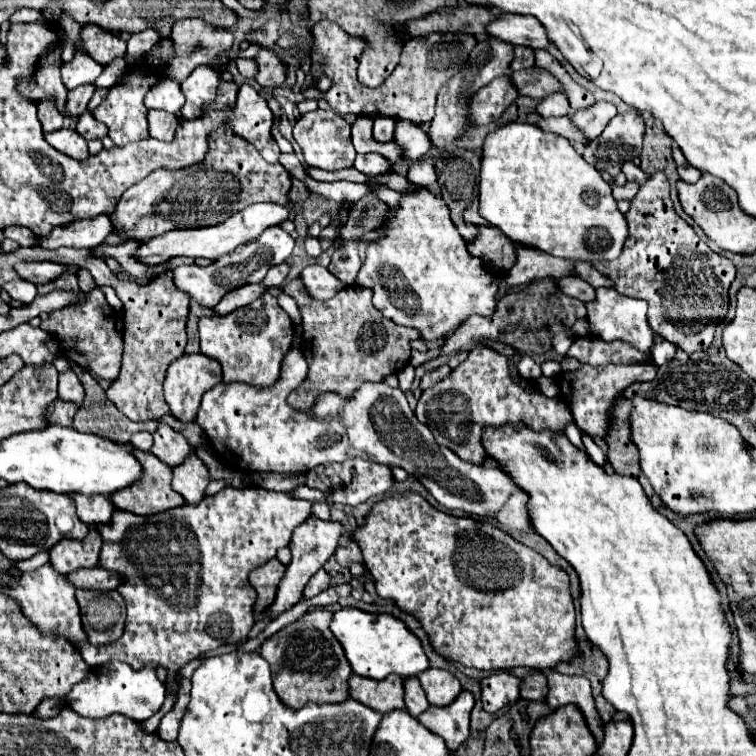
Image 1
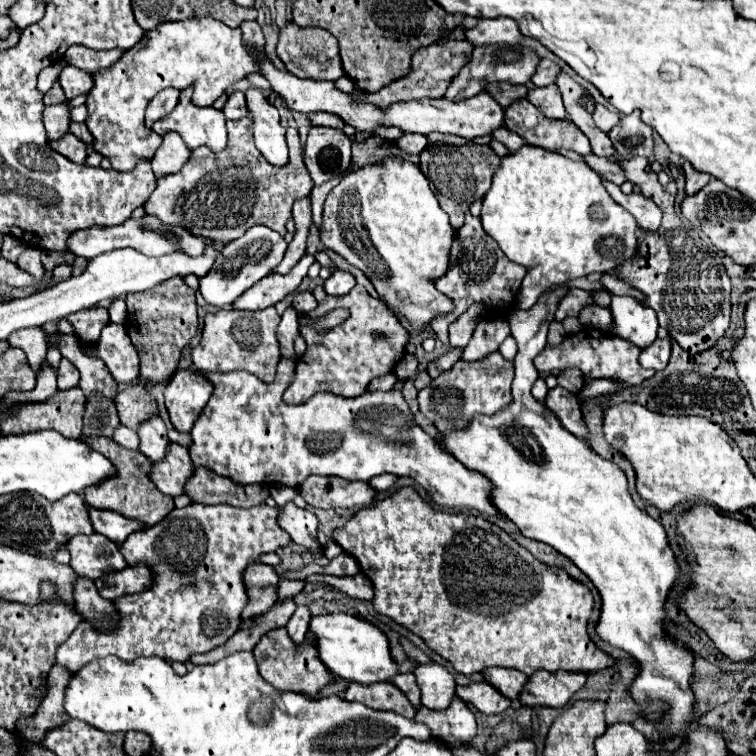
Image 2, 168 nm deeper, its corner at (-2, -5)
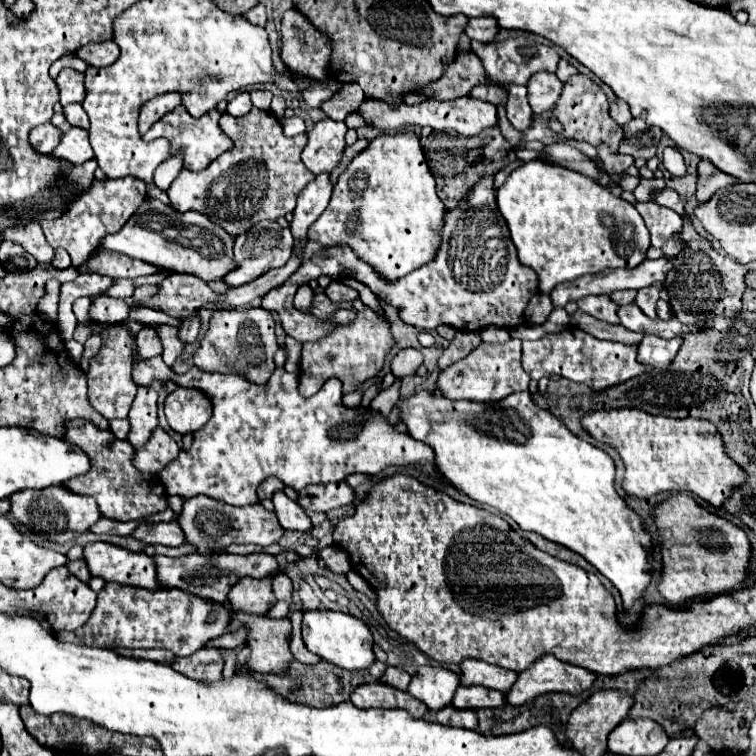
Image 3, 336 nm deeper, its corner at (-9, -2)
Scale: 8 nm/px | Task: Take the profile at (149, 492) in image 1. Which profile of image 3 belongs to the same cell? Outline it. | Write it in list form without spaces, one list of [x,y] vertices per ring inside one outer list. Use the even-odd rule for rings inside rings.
[[[73,419],[65,423],[67,427],[67,441],[73,445],[81,447],[89,457],[91,457],[91,469],[85,475],[73,477],[67,481],[67,489],[79,495],[91,495],[103,517],[117,519],[117,521],[135,521],[135,519],[145,519],[155,513],[165,511],[167,505],[167,491],[163,489],[163,483],[159,477],[145,477],[139,469],[133,465],[133,455],[135,447],[129,441],[117,439],[111,429],[99,429],[93,423],[85,419]]]

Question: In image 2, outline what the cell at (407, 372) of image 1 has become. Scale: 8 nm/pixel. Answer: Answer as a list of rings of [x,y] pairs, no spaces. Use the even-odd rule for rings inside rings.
[[[404,354],[400,358],[400,362],[396,364],[396,376],[402,378],[402,380],[414,378],[416,376],[416,370],[418,370],[418,360],[416,360],[414,354]]]

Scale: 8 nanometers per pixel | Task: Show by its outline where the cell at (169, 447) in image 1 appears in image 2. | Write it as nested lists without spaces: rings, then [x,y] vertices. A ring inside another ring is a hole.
[[[152,416],[150,420],[142,422],[138,426],[138,438],[140,438],[140,452],[156,462],[156,460],[162,460],[164,458],[164,452],[168,448],[168,436],[166,436],[166,426],[162,422],[160,416]]]

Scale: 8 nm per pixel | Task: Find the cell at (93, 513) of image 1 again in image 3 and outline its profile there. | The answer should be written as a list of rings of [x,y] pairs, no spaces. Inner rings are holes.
[[[177,521],[169,523],[141,523],[133,533],[133,539],[143,541],[145,545],[169,545],[169,547],[179,547],[183,545],[183,531],[179,529]]]

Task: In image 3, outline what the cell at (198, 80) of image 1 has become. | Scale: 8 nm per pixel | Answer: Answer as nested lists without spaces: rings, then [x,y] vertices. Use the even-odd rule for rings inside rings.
[[[177,105],[171,113],[163,115],[149,133],[143,135],[143,139],[151,141],[151,139],[157,139],[157,137],[165,137],[171,141],[171,147],[173,151],[183,151],[185,155],[185,169],[191,169],[191,171],[201,171],[205,169],[215,157],[219,157],[221,153],[229,151],[233,147],[233,141],[219,129],[219,117],[221,113],[217,109],[213,109],[211,113],[205,113],[203,117],[191,117],[187,113],[187,109],[183,109],[183,105]]]

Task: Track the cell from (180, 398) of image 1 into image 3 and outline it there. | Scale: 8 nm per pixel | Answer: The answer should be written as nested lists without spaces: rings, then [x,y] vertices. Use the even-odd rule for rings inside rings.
[[[177,387],[165,399],[167,421],[181,435],[201,429],[211,419],[211,411],[211,399],[191,387]]]

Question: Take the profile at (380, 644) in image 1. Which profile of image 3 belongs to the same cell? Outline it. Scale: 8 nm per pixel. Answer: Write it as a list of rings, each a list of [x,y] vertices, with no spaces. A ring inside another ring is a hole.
[[[305,611],[303,615],[303,641],[309,651],[317,653],[321,659],[347,669],[347,671],[357,671],[357,669],[367,669],[375,663],[375,651],[373,651],[373,635],[367,627],[367,623],[359,617],[353,617],[349,613],[339,613],[339,611]]]

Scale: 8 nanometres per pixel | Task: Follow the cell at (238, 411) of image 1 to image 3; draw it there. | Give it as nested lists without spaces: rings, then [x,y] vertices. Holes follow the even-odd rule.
[[[191,367],[191,369],[189,369],[187,373],[183,373],[183,375],[173,375],[171,379],[173,379],[177,385],[201,389],[207,397],[211,397],[213,417],[211,417],[211,421],[209,421],[203,429],[195,431],[191,449],[189,449],[189,451],[181,451],[179,457],[177,457],[173,463],[169,463],[169,465],[159,473],[159,477],[161,477],[163,485],[165,485],[165,491],[167,491],[169,495],[175,495],[175,493],[181,495],[181,497],[207,495],[207,497],[225,501],[225,503],[229,503],[229,505],[253,505],[253,503],[257,501],[257,493],[255,493],[255,491],[257,491],[259,483],[263,483],[267,477],[277,477],[277,479],[281,479],[287,487],[293,487],[295,491],[301,491],[303,487],[307,487],[307,485],[311,485],[311,483],[337,483],[337,481],[343,481],[345,477],[349,477],[349,475],[353,475],[353,473],[369,473],[369,475],[375,475],[375,473],[381,473],[381,471],[387,469],[387,467],[415,467],[415,465],[419,465],[419,467],[425,469],[429,475],[439,477],[437,469],[433,467],[433,463],[435,463],[435,453],[433,453],[433,449],[431,449],[429,445],[423,445],[421,441],[415,441],[409,433],[399,431],[399,429],[397,429],[393,423],[389,423],[389,419],[383,417],[379,411],[375,411],[375,417],[373,417],[373,409],[371,409],[371,407],[345,407],[343,401],[341,401],[339,379],[329,379],[329,381],[319,389],[319,393],[315,393],[313,397],[299,397],[299,391],[297,391],[297,375],[287,373],[283,367],[275,369],[275,373],[271,375],[271,379],[269,379],[267,383],[263,383],[263,385],[255,385],[253,381],[247,381],[245,377],[239,377],[239,375],[233,375],[233,373],[231,373],[231,375],[207,373],[207,371],[195,369],[195,367]]]

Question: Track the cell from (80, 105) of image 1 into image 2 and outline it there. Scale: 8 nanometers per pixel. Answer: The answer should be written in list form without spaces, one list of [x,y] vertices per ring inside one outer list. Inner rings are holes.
[[[64,104],[58,106],[46,106],[42,110],[42,122],[48,134],[48,140],[58,140],[68,132],[68,124],[70,124],[70,108]]]

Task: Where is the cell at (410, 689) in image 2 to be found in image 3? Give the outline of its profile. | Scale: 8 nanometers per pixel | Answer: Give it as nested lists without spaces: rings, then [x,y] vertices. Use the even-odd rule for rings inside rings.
[[[387,667],[383,677],[381,677],[383,683],[395,687],[395,689],[401,689],[401,691],[407,691],[409,683],[411,683],[411,675],[407,671],[403,671],[401,667]]]

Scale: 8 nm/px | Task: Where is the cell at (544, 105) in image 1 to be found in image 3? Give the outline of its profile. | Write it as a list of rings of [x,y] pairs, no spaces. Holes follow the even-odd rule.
[[[535,73],[529,83],[529,105],[533,113],[541,115],[555,107],[555,101],[559,101],[559,93],[563,93],[563,83],[555,77],[555,73]]]

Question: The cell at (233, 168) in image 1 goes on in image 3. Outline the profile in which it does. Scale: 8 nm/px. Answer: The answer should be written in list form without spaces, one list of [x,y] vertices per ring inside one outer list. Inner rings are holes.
[[[251,109],[245,117],[221,115],[221,125],[233,125],[235,147],[215,159],[207,169],[191,173],[183,169],[167,189],[175,211],[199,211],[211,217],[215,225],[223,225],[227,233],[237,237],[255,225],[255,221],[277,221],[295,209],[299,191],[313,181],[313,173],[303,165],[301,151],[307,145],[307,135],[285,137],[279,119],[269,111]]]

